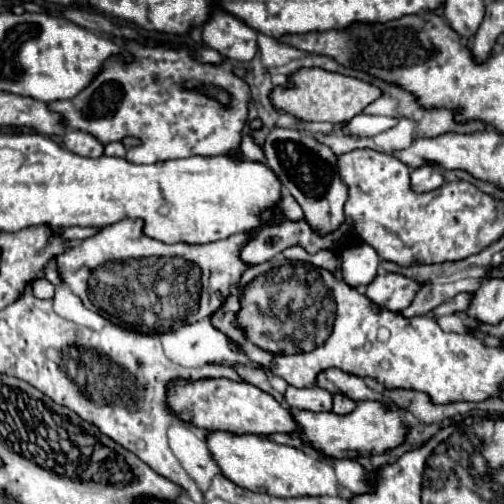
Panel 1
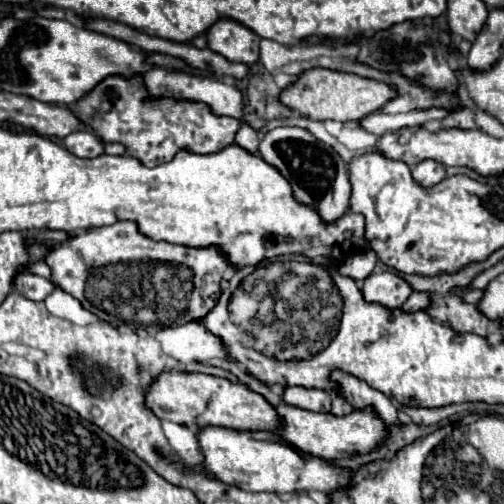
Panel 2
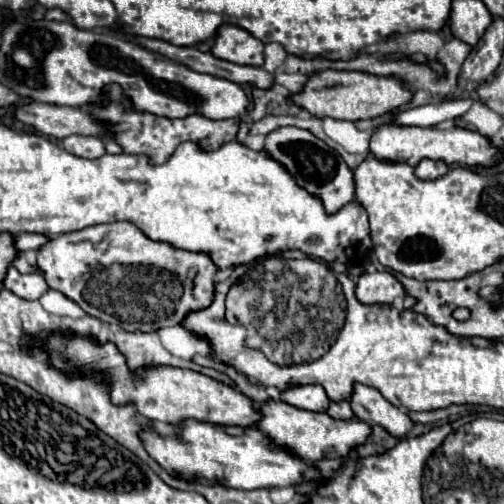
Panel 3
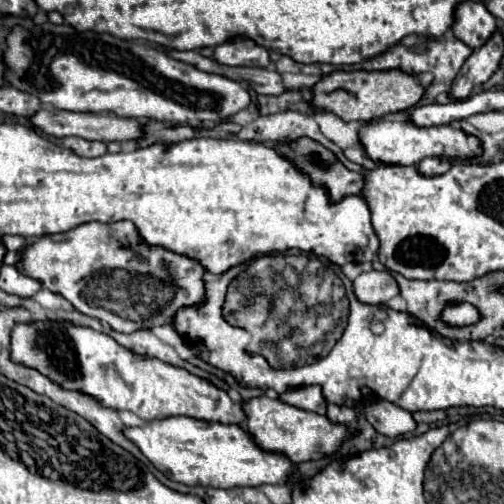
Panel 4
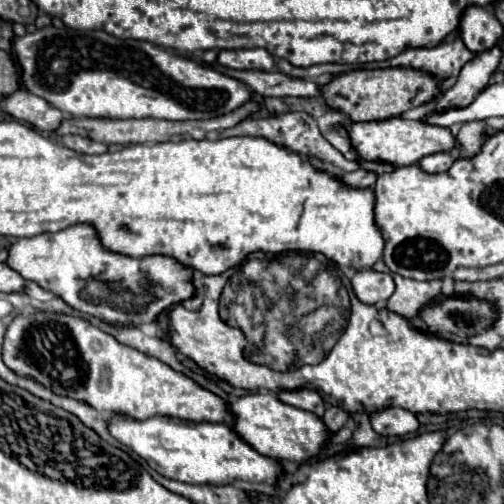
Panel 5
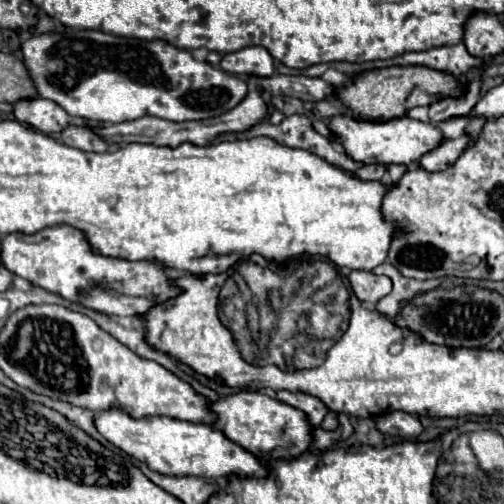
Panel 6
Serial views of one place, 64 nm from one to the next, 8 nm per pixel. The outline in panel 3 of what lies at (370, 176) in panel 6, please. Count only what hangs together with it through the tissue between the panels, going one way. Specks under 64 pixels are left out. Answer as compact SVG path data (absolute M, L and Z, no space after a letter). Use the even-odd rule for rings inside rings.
M294 126L278 128L276 132L270 132L266 136L264 150L286 166L286 170L296 178L300 186L304 186L310 194L318 196L324 202L324 208L328 214L338 212L344 204L352 202L356 184L354 184L354 172L344 164L340 156L334 154L332 148L328 148L322 140L312 136L308 130L300 130Z

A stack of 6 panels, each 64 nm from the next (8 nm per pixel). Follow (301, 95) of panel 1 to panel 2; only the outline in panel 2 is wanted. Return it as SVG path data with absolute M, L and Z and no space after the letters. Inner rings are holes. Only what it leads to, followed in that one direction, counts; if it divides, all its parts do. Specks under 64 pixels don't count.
M312 68L304 74L298 76L298 80L284 88L280 94L282 104L286 104L292 110L298 110L306 118L312 120L338 120L338 122L350 122L350 120L362 120L380 108L388 104L388 100L396 98L396 92L388 88L388 84L372 80L372 78L362 78L358 74L348 74L348 72L336 72L336 70L326 70L326 68Z

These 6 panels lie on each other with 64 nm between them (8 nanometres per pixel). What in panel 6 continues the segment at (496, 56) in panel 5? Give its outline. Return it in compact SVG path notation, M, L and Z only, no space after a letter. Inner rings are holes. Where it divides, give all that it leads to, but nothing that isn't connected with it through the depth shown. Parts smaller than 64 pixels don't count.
M472 78L464 96L460 96L460 98L444 98L444 100L430 106L430 112L428 112L430 122L434 126L438 126L438 124L442 124L442 122L446 122L450 118L468 116L472 112L472 108L476 106L476 102L480 100L478 92L480 92L480 80Z

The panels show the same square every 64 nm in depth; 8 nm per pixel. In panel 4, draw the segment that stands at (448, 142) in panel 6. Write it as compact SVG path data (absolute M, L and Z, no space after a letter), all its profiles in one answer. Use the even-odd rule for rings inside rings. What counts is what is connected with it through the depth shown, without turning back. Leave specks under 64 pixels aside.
M424 158L420 164L418 164L418 170L424 174L424 176L436 176L436 174L444 174L450 170L450 162L448 158Z

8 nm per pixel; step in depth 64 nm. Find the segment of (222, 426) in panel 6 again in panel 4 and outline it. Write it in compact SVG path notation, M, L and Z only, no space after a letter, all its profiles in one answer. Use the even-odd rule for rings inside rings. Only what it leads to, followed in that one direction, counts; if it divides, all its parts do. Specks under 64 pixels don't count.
M266 394L246 400L242 404L242 410L246 414L246 430L254 438L254 442L260 448L264 448L266 452L276 452L276 454L290 458L294 464L330 456L340 448L340 444L346 438L350 438L350 432L346 426L332 424L326 416L320 416L320 414L308 412L308 410L300 410L296 406L284 404L282 400L270 398Z

